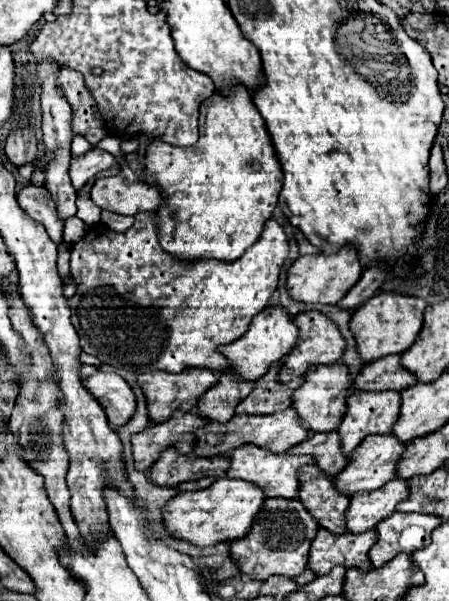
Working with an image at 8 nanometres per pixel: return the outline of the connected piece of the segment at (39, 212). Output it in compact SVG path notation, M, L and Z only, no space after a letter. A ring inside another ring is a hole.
M28 185L22 191L18 191L16 195L18 205L38 223L42 223L48 231L48 235L52 237L54 243L62 243L62 229L64 223L58 219L56 215L56 205L52 201L52 197L48 195L46 187L34 187Z

